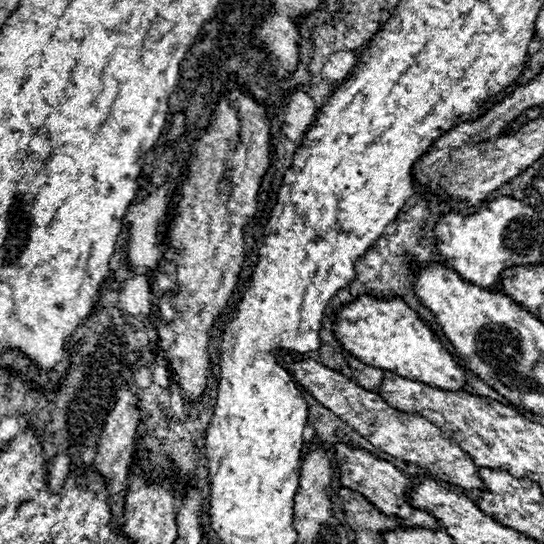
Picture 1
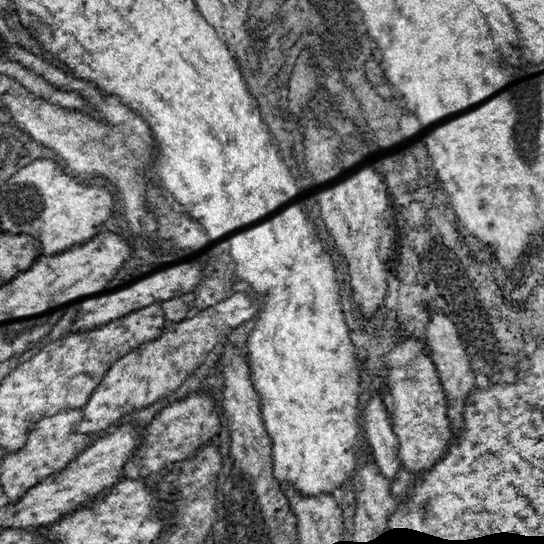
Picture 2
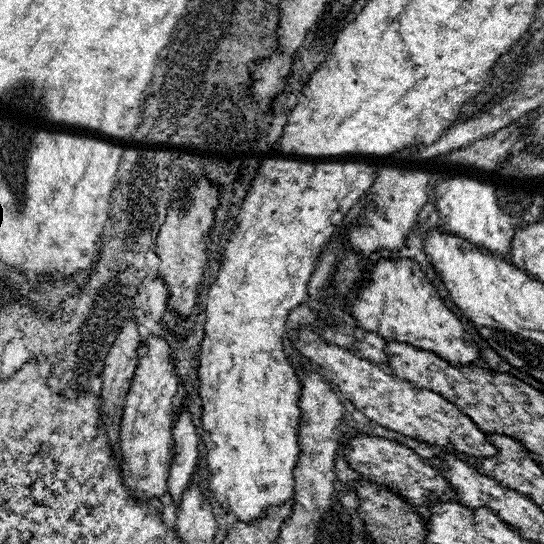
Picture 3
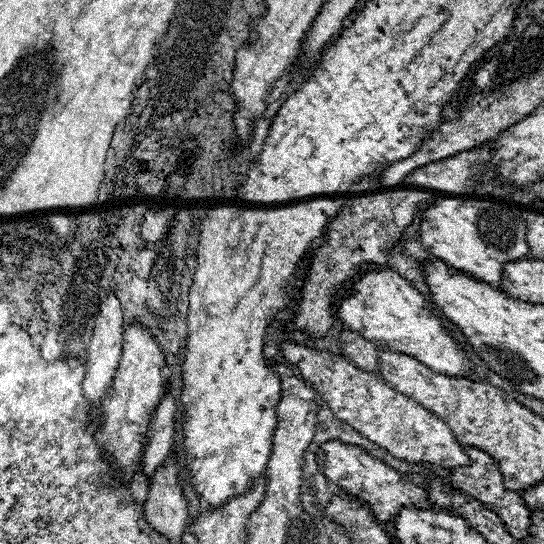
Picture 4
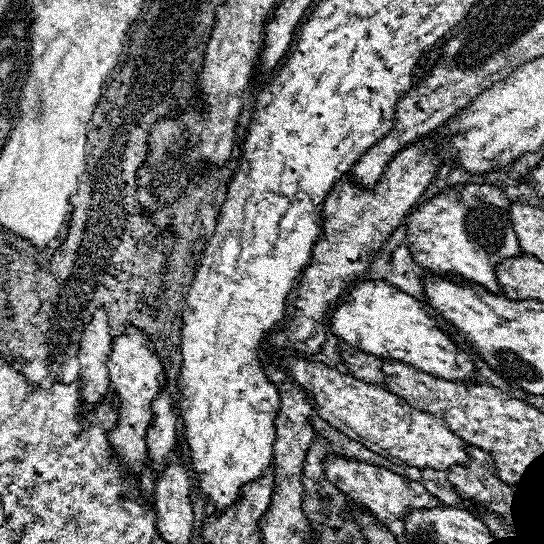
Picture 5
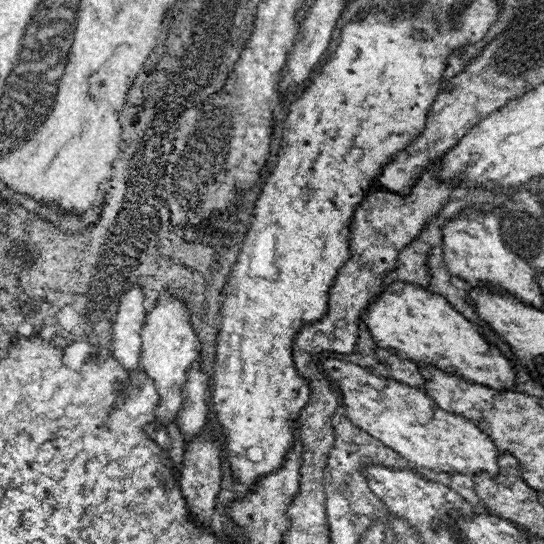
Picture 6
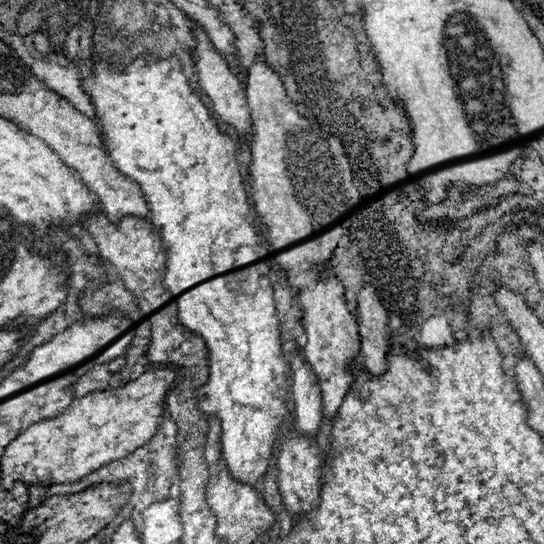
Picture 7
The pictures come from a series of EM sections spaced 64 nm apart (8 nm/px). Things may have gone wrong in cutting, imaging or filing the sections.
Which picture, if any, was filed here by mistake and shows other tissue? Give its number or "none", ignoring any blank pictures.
none

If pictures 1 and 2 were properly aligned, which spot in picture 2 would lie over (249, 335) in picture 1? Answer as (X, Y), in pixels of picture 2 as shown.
(310, 265)

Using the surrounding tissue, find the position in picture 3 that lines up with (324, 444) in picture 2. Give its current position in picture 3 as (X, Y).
(236, 478)

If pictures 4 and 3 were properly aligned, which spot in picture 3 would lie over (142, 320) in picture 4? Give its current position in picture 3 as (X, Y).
(161, 320)

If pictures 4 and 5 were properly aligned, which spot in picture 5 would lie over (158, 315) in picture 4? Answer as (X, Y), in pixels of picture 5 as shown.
(146, 336)

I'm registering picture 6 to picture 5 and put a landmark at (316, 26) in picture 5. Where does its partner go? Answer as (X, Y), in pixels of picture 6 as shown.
(356, 25)

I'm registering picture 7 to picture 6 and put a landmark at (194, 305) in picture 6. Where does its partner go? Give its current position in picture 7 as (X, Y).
(310, 315)

